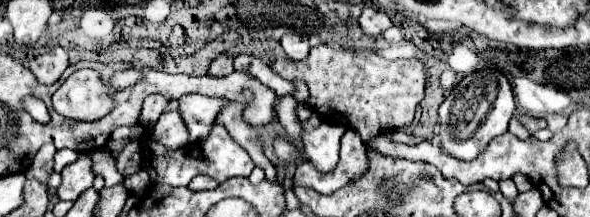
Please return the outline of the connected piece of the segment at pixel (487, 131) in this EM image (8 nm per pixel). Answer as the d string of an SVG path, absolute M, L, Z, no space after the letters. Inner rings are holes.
M477 70L469 76L465 76L449 94L449 98L445 98L445 102L439 106L439 146L445 154L453 156L453 158L461 158L461 160L475 160L493 138L501 136L507 132L509 126L509 118L515 110L515 98L513 98L513 90L507 82L507 78L497 72L497 70Z

